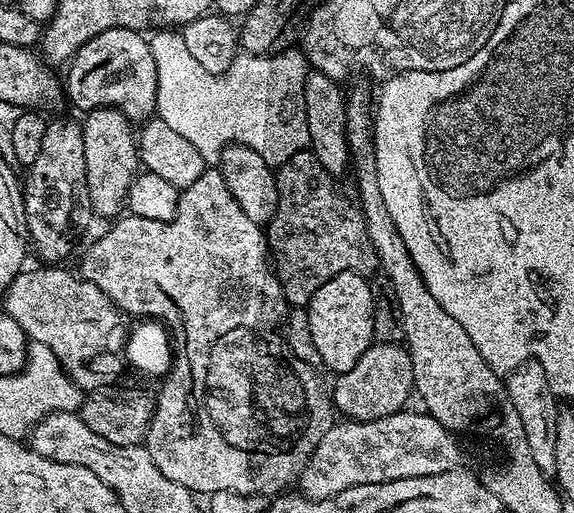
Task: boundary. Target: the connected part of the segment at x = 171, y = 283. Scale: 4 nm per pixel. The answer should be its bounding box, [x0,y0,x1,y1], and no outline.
[78,169,334,497]

